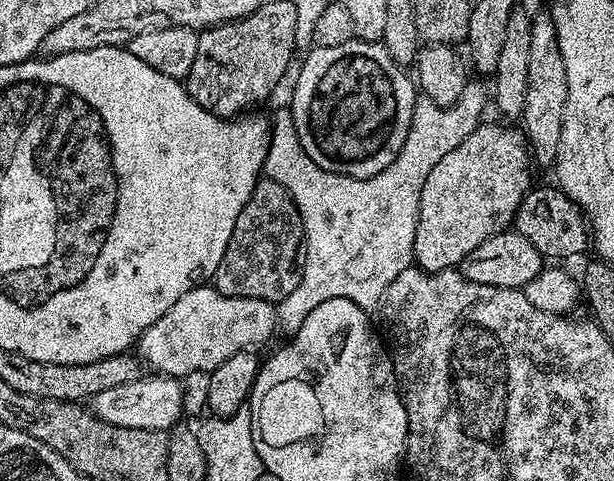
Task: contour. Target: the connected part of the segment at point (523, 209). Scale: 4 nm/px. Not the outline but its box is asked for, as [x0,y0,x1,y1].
[513,188,591,260]

